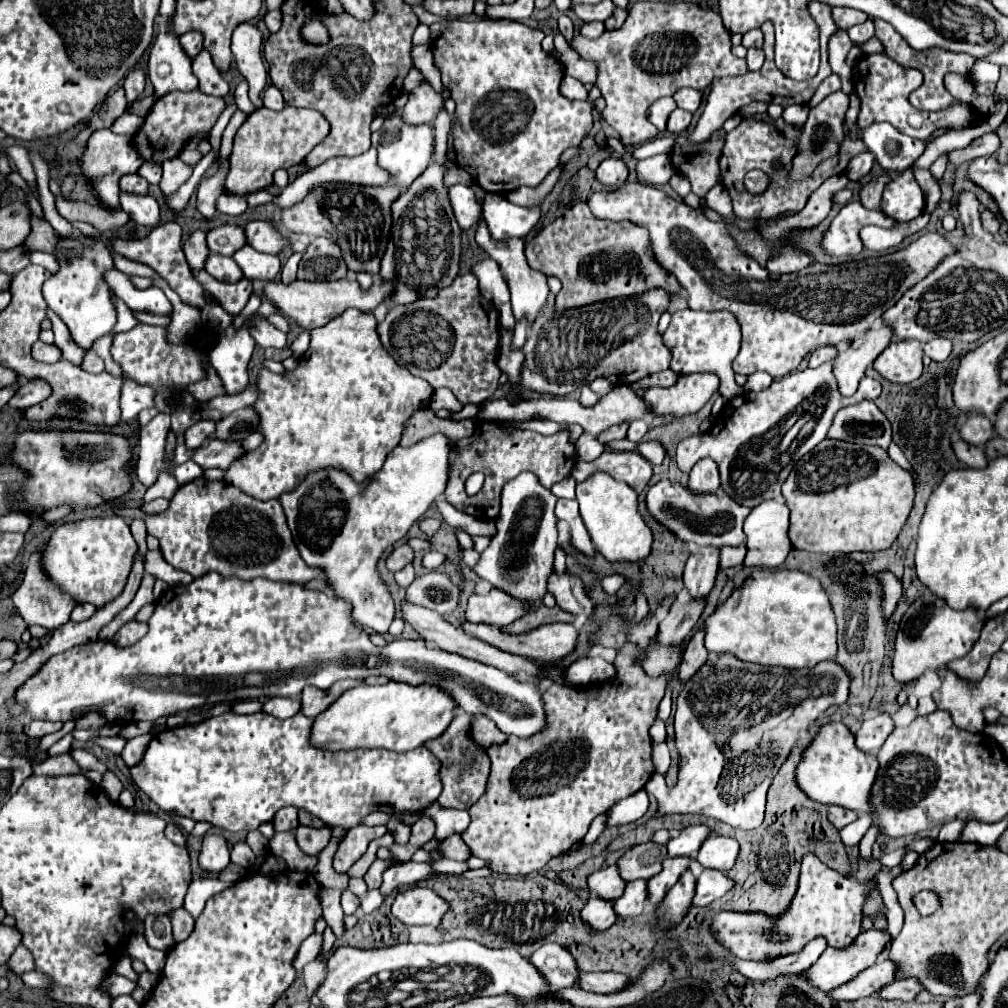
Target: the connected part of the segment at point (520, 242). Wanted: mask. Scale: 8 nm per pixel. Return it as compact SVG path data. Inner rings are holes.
M484 217L478 221L478 229L476 229L476 243L492 257L500 263L506 279L508 279L508 285L510 285L510 293L512 293L512 311L514 311L514 317L516 319L522 319L526 317L530 323L536 319L536 315L540 313L540 309L544 307L546 303L546 297L548 297L548 289L546 289L546 275L540 273L540 271L534 271L528 261L526 261L526 255L524 255L524 245L526 245L526 239L524 237L512 237L512 239L504 239L504 241L496 241L492 239L490 231L488 231L488 225L484 221Z

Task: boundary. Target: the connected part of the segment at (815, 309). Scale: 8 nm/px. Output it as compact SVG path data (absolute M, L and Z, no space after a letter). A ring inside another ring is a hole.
M624 183L616 191L600 191L588 199L590 211L598 219L606 221L632 221L650 231L652 251L656 261L674 273L680 285L688 291L688 307L698 311L730 311L742 331L742 345L738 353L738 363L734 363L734 371L740 375L752 375L756 371L766 371L774 379L780 379L792 373L802 359L806 359L812 351L824 345L836 345L844 341L854 341L860 337L876 319L884 315L902 293L922 281L946 255L954 253L956 247L944 235L926 233L908 247L886 253L880 257L848 261L840 265L820 265L814 263L798 273L788 275L772 275L758 265L750 255L738 249L736 241L732 239L728 227L722 221L710 221L702 209L692 209L690 205L668 197L662 189L644 185L644 183Z

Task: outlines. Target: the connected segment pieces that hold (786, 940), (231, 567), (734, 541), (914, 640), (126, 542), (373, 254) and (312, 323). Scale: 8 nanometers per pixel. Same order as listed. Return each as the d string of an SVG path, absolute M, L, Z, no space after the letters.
M810 853L802 859L802 873L796 897L792 899L790 909L778 921L756 913L722 911L714 917L712 931L716 931L714 937L724 943L738 959L750 961L792 955L818 935L826 937L830 947L848 947L860 933L862 903L868 889L872 887L876 887L876 883L858 883L850 877L842 877Z
M200 477L182 485L176 491L176 495L170 499L170 507L164 513L146 517L146 527L148 527L148 533L160 541L160 551L164 559L172 567L186 571L192 577L202 577L210 571L218 571L224 577L230 575L230 577L240 577L244 581L266 577L272 581L308 583L324 575L320 567L310 567L304 563L304 559L300 559L300 553L296 551L290 529L286 525L286 515L278 499L260 501L256 497L246 495L238 487L232 487L228 481L208 481Z
M662 479L648 489L646 509L660 525L664 525L672 535L676 535L684 543L724 547L724 545L740 545L746 541L742 523L748 517L750 509L736 503L724 493L692 495L692 491L688 491L686 485L680 485L678 481Z
M926 593L918 597L900 621L894 651L894 679L900 683L918 679L926 669L938 669L954 659L964 657L980 637L986 617L980 611L952 611L938 595Z
M96 517L96 519L68 521L50 535L48 547L44 551L44 569L50 581L58 585L62 591L70 593L78 603L94 603L96 607L102 607L104 603L116 599L124 589L136 549L138 545L130 533L128 523L122 517Z
M328 183L328 187L312 187L300 203L282 209L280 221L290 233L322 235L340 245L342 257L350 271L380 273L380 259L386 253L390 227L392 227L392 203L404 189L398 185L364 187L354 183Z
M340 279L340 281L294 281L290 285L278 283L278 281L270 281L264 287L264 295L266 299L270 299L284 317L288 317L290 321L298 323L304 329L316 329L322 327L324 323L330 323L334 317L342 315L348 307L354 307L358 311L368 311L372 313L380 303L384 303L386 299L392 297L392 283L376 279L372 283L370 289L362 289L358 281L350 281L350 279Z

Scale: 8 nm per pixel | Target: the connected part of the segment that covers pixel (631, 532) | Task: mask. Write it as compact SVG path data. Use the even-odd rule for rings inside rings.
M596 471L576 485L576 499L580 503L580 515L594 547L608 561L638 561L648 557L652 533L638 510L638 495L630 487L624 487L622 481L612 479L608 473Z

